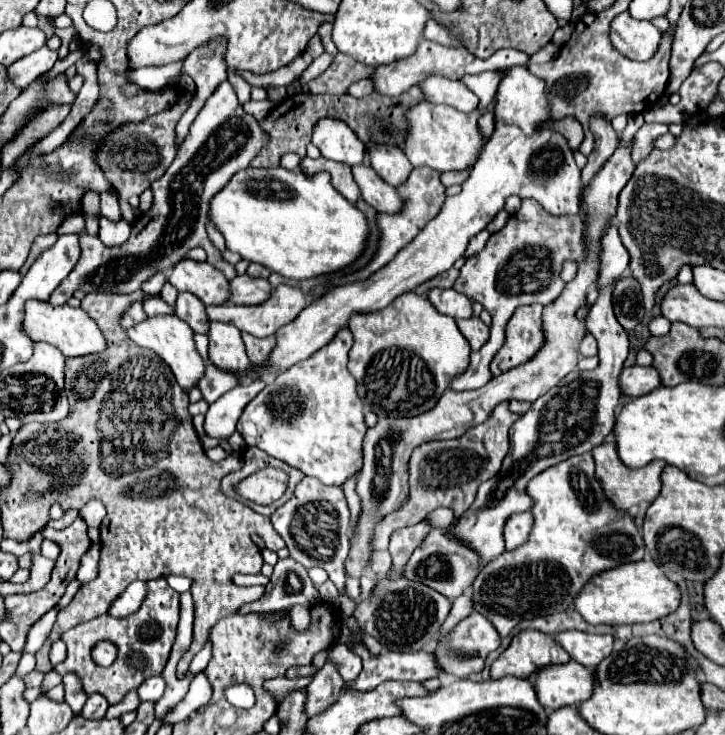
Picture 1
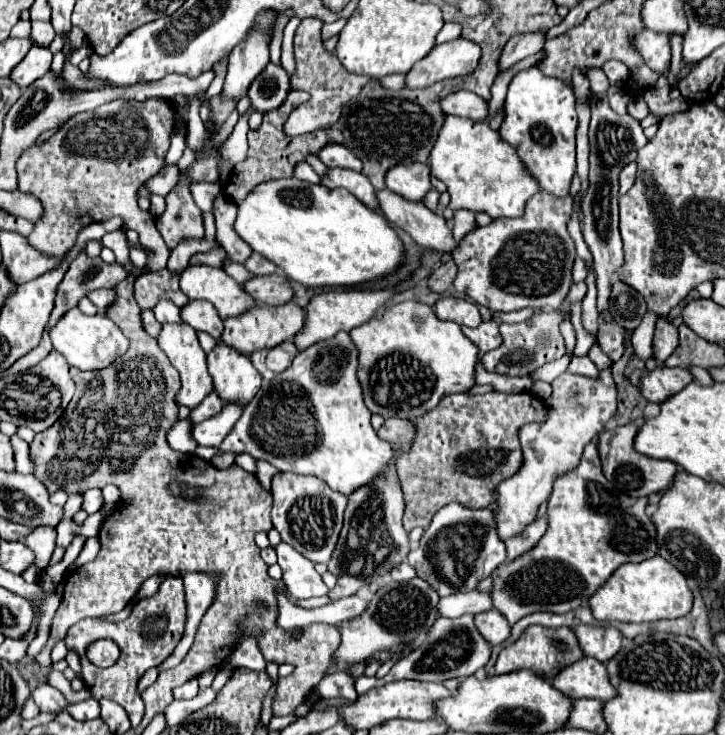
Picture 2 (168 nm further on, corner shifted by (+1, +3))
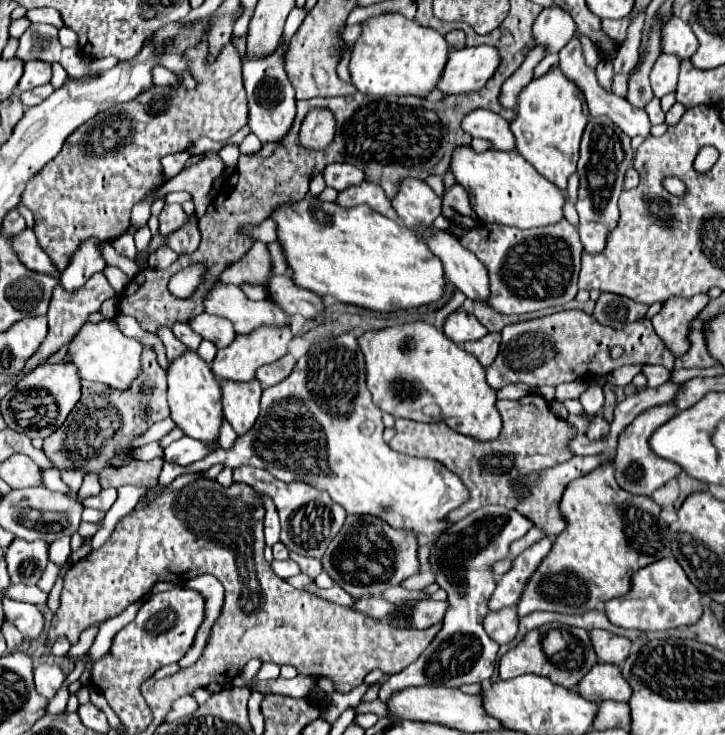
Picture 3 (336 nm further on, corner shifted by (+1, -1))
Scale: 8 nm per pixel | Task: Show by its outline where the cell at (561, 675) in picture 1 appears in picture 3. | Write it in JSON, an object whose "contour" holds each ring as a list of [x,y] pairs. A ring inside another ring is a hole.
{"contour":[[[598,662],[576,686],[576,692],[590,700],[590,702],[604,702],[604,700],[618,700],[628,702],[630,700],[630,686],[622,678],[620,668],[614,664],[602,664]]]}

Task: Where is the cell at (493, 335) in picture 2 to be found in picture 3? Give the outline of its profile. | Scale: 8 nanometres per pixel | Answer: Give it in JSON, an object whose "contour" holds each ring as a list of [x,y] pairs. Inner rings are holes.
{"contour":[[[486,334],[480,340],[474,342],[466,342],[462,344],[462,348],[470,354],[474,354],[482,366],[490,366],[498,354],[498,346],[500,346],[500,334]]]}

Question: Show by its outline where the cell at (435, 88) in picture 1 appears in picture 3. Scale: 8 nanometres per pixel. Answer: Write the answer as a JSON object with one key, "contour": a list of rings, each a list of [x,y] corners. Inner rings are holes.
{"contour":[[[476,108],[466,114],[462,120],[462,130],[470,136],[486,138],[492,142],[492,148],[498,150],[514,150],[514,136],[510,132],[510,122],[506,122],[500,114]]]}

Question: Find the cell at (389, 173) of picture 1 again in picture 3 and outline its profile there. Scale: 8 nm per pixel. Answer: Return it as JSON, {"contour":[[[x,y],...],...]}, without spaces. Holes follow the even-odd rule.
{"contour":[[[402,178],[398,194],[392,198],[392,208],[408,228],[418,224],[432,224],[440,214],[440,206],[442,198],[436,196],[434,190],[418,178]]]}

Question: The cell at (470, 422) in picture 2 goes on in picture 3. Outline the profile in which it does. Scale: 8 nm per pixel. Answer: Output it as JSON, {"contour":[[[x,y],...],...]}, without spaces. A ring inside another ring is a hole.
{"contour":[[[530,392],[520,400],[498,400],[496,408],[502,416],[502,432],[492,442],[480,442],[476,438],[468,438],[452,430],[446,422],[424,424],[404,418],[396,420],[394,426],[396,436],[390,442],[390,446],[396,452],[416,458],[442,460],[442,464],[450,472],[454,472],[468,488],[470,492],[468,502],[448,514],[450,524],[488,504],[500,504],[510,510],[516,510],[516,506],[528,492],[526,486],[518,490],[514,486],[516,480],[522,480],[534,472],[548,470],[572,458],[572,454],[566,450],[566,442],[574,436],[574,428],[570,428],[568,422],[556,418],[550,412],[548,402],[540,394]]]}

